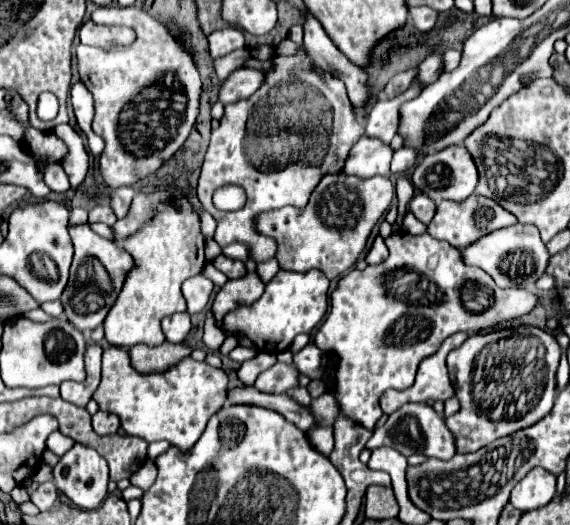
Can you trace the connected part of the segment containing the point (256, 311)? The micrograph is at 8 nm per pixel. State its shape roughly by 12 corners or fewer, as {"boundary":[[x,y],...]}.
{"boundary":[[320,270],[284,272],[260,300],[224,316],[244,332],[278,354],[310,334],[328,310]]}

